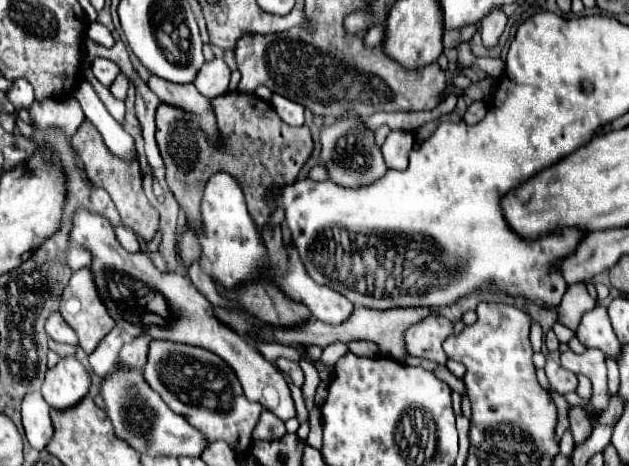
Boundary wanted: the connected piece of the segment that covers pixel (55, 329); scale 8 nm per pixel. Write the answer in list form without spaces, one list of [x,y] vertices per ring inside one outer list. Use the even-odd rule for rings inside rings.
[[[53,312],[47,318],[45,330],[51,338],[55,338],[59,342],[65,342],[65,344],[71,344],[71,346],[77,346],[77,334],[67,326],[67,322],[63,320],[63,316],[59,312]]]

